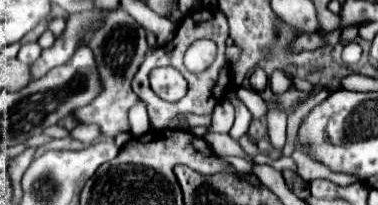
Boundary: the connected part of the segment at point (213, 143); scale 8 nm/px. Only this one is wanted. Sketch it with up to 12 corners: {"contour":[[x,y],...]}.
{"contour":[[204,135],[218,155],[246,157],[242,147],[230,135]]}

